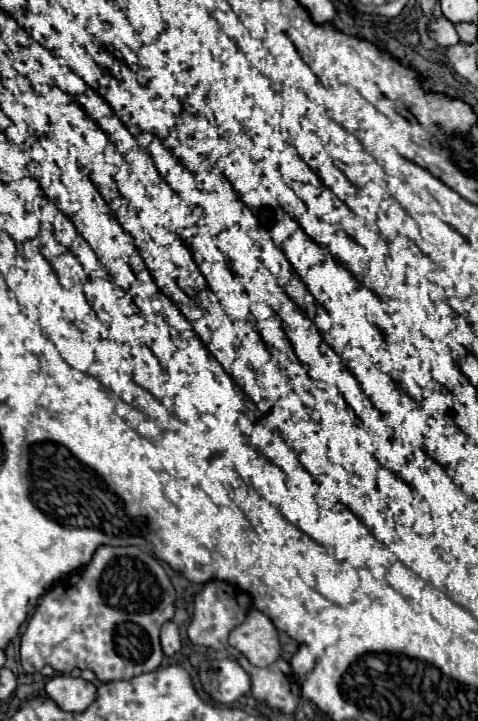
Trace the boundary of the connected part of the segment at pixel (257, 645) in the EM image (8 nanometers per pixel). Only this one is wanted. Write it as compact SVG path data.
M251 608L245 622L229 634L229 644L247 656L253 666L269 666L281 656L275 624L255 608Z

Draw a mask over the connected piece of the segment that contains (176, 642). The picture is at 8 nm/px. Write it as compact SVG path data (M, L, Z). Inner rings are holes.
M165 622L161 628L161 648L165 656L173 656L181 648L181 636L175 622Z

